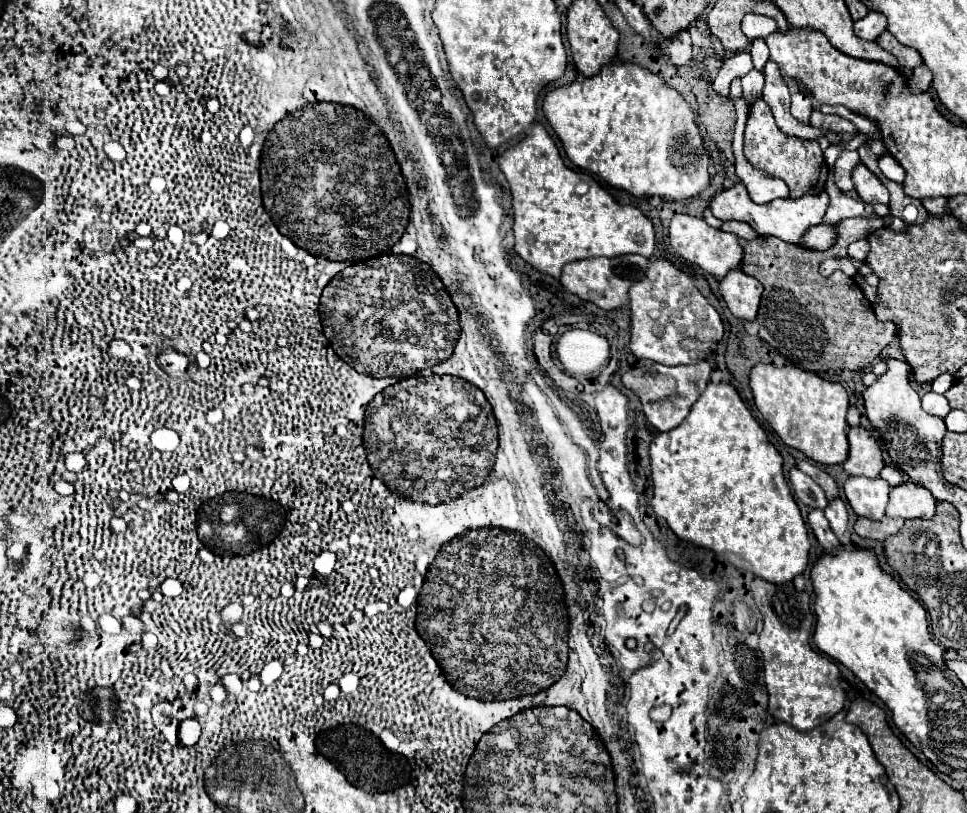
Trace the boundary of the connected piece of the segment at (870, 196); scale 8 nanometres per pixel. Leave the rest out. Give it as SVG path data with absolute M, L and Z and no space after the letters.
M855 164L855 172L851 174L851 178L853 178L855 190L863 202L889 204L887 188L881 184L881 180L871 170L867 170L867 166Z

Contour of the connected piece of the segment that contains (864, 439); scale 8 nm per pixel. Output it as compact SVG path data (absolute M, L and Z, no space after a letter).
M849 428L849 458L843 462L843 470L849 476L877 478L885 462L877 440L865 428Z

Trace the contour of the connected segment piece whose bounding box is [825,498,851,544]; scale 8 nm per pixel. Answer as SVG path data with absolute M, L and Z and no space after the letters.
M835 498L827 504L825 508L825 516L831 524L831 530L837 534L841 544L851 544L851 540L847 538L847 510L841 498Z

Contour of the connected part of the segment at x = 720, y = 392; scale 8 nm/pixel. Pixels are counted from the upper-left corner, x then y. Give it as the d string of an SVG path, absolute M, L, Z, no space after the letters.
M709 382L709 386L705 388L705 392L701 394L701 398L693 404L689 416L677 426L673 428L671 432L661 432L653 442L651 442L651 448L649 448L649 454L651 454L651 478L653 478L653 488L655 488L655 494L653 494L653 500L651 500L651 506L653 506L653 512L663 518L669 528L681 538L681 540L687 540L687 542L693 542L695 546L703 546L703 548L709 548L713 550L717 556L721 556L723 560L727 560L729 564L733 564L735 568L739 570L747 570L747 572L753 572L755 576L767 580L767 582L773 582L773 584L783 584L783 582L791 582L795 576L803 574L805 568L807 568L807 558L809 558L809 540L807 540L807 528L805 528L805 522L801 518L801 512L791 496L791 490L783 478L783 458L781 454L775 450L775 446L769 442L765 430L759 426L759 422L753 418L753 414L749 412L749 408L743 404L741 396L737 394L737 390L731 386L731 384L725 384L725 382Z

